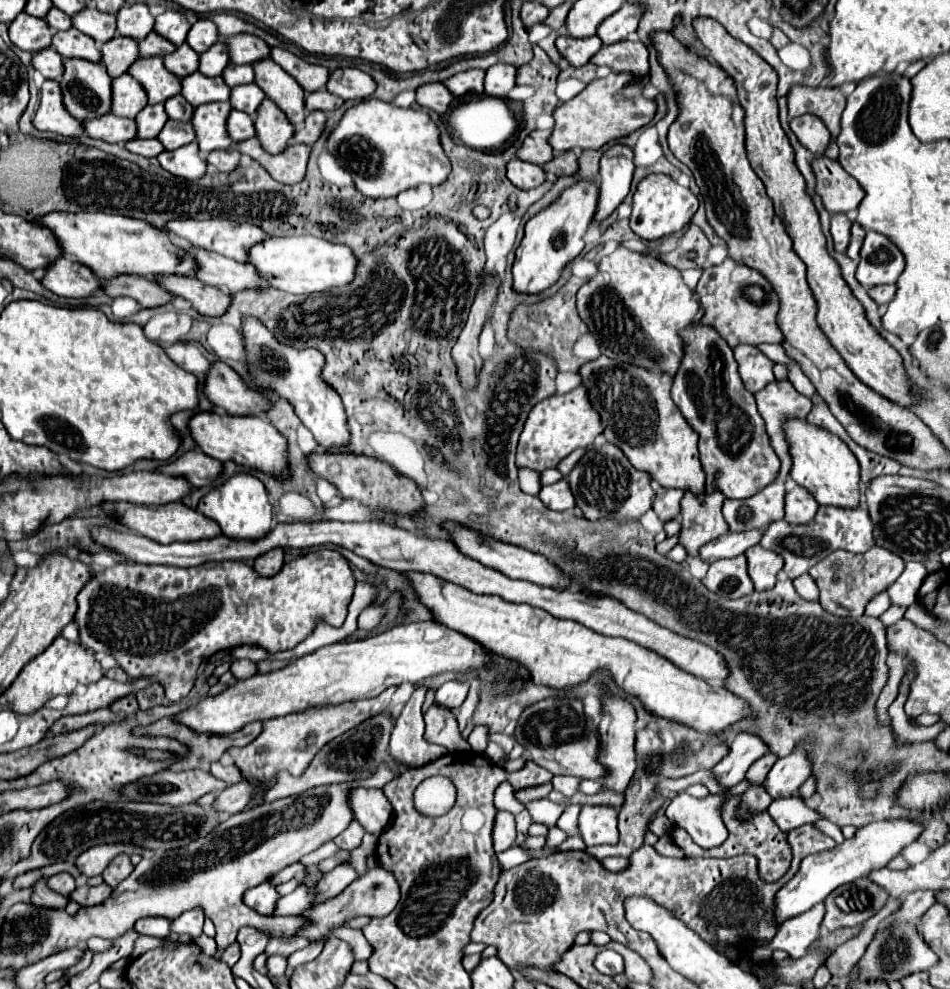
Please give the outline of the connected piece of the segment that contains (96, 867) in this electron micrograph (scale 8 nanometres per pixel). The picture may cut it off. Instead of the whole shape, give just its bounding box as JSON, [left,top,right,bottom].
[76,842,144,876]

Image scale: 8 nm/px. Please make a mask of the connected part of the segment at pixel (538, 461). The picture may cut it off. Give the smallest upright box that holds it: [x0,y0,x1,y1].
[516,386,602,472]

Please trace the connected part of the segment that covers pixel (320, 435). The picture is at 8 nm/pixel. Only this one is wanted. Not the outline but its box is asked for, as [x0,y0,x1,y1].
[244,318,350,448]

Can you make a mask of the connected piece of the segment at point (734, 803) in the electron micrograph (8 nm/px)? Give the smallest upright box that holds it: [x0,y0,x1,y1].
[670,796,792,882]

